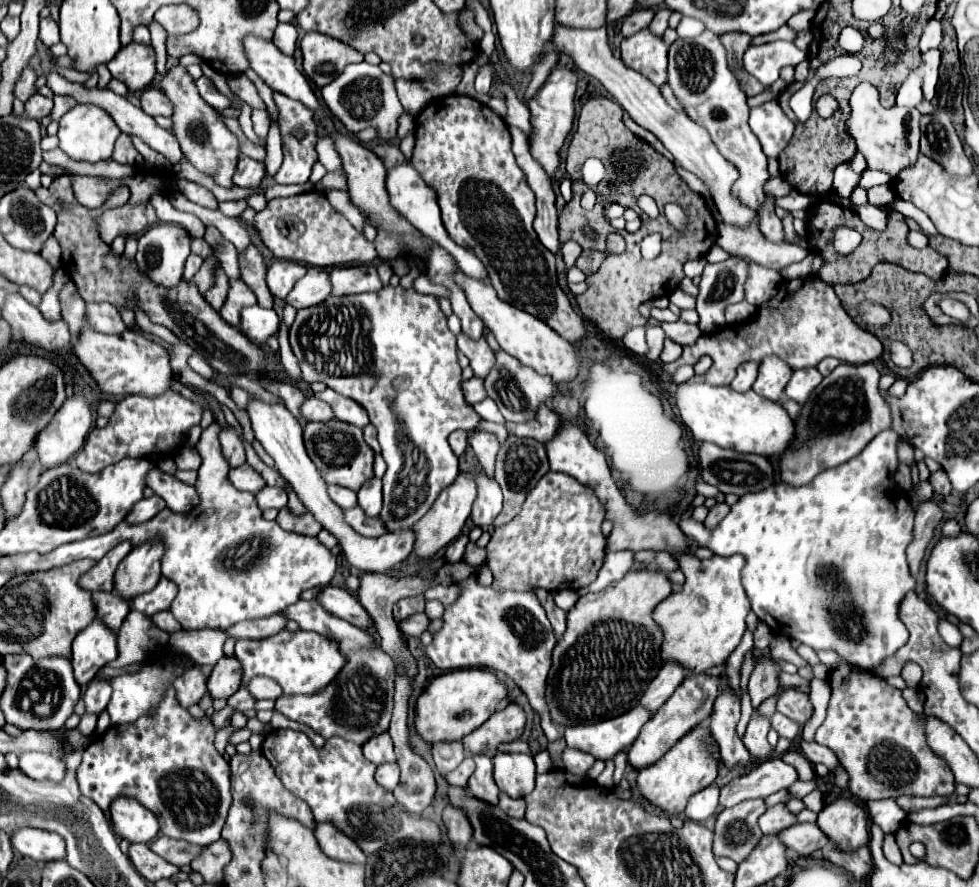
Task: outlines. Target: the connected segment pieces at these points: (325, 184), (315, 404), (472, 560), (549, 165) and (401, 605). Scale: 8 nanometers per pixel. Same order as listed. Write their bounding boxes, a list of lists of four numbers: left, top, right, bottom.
[[315,170,347,192],[301,396,333,422],[463,542,486,567],[529,62,577,176],[393,596,425,620]]

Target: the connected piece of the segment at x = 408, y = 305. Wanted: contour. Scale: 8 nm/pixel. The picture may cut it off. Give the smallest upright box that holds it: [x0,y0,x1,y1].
[289,286,481,532]

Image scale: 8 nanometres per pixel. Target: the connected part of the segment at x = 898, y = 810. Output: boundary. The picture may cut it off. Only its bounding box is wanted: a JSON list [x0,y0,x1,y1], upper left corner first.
[867,798,907,834]

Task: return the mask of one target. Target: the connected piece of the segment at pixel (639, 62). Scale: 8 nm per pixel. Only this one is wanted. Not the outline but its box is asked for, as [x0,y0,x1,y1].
[621,28,669,86]

